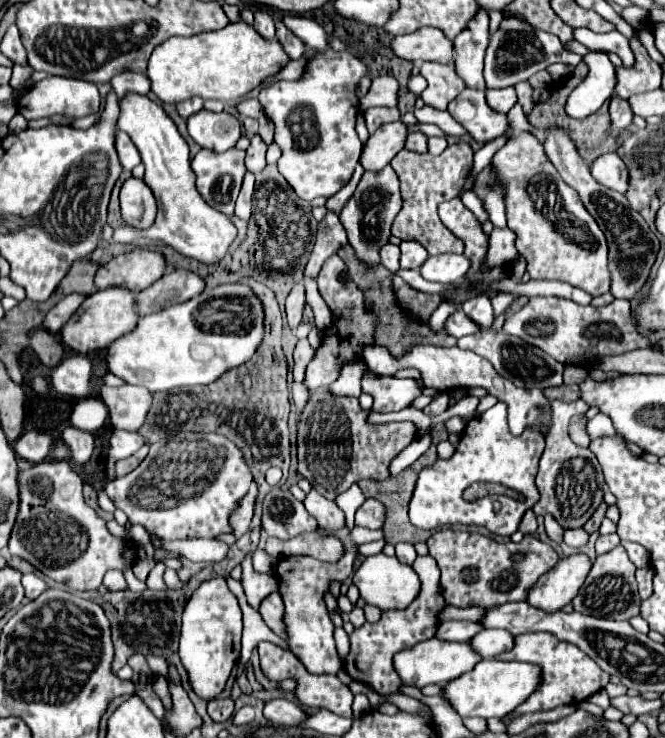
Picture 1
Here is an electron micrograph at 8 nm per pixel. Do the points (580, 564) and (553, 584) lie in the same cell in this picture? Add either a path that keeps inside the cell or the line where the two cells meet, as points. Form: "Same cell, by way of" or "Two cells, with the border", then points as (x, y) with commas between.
Same cell, by way of (565, 582)

